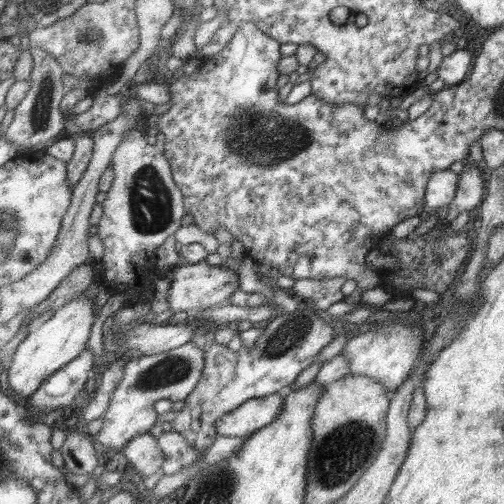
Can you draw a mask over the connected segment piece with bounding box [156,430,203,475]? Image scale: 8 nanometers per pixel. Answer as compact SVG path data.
M172 430L162 432L156 440L163 452L164 460L160 469L164 475L170 475L183 467L189 467L197 462L199 457L203 457L203 451L193 450L185 438Z

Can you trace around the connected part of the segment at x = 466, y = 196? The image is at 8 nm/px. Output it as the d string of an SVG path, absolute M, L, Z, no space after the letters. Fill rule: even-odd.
M464 162L463 170L458 174L458 182L456 191L451 203L447 206L448 212L445 220L451 220L460 213L470 211L477 204L481 203L481 196L483 196L483 188L485 184L481 178L481 170L468 162Z

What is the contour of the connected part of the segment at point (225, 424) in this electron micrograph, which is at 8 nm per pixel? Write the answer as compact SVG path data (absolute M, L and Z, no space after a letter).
M283 392L246 400L217 420L217 435L247 437L273 422L282 403Z

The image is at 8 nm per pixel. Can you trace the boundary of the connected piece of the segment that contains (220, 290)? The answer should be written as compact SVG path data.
M205 261L195 264L181 264L172 274L167 290L168 309L172 312L186 312L191 315L206 310L209 306L228 302L229 295L238 289L238 276L235 271L220 265L209 265Z

